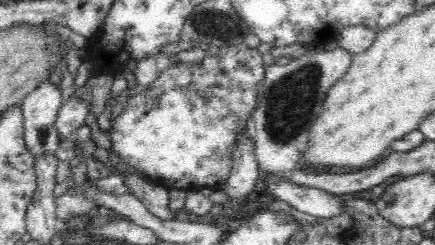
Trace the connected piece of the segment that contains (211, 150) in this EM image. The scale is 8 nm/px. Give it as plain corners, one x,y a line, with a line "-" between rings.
243,42
229,45
215,56
205,55
197,64
184,64
178,59
160,73
150,89
127,99
124,111
113,119
110,132
111,151
121,161
141,171
157,185
168,190
185,191
218,185
228,179
232,171
232,150
239,133
252,124
252,112
265,78
265,64
257,48
248,48

